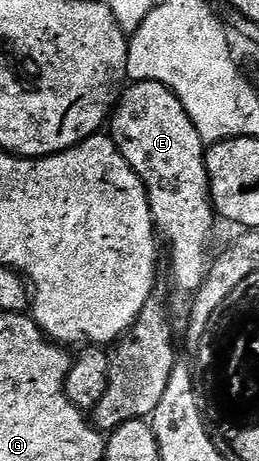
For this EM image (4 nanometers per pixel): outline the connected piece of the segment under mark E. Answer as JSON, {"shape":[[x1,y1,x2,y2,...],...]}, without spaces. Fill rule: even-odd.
{"shape":[[157,81,132,82,124,90,110,116,109,134,125,161,129,161,129,165,139,174,140,181,147,186,151,215,155,218,162,238,164,235,171,246,171,275,175,278,176,285,183,291,197,292,211,271,211,238,215,235,215,221,217,222,217,214,211,201,211,183,207,175,207,152,203,138,197,133,189,113,185,113,179,98]]}

